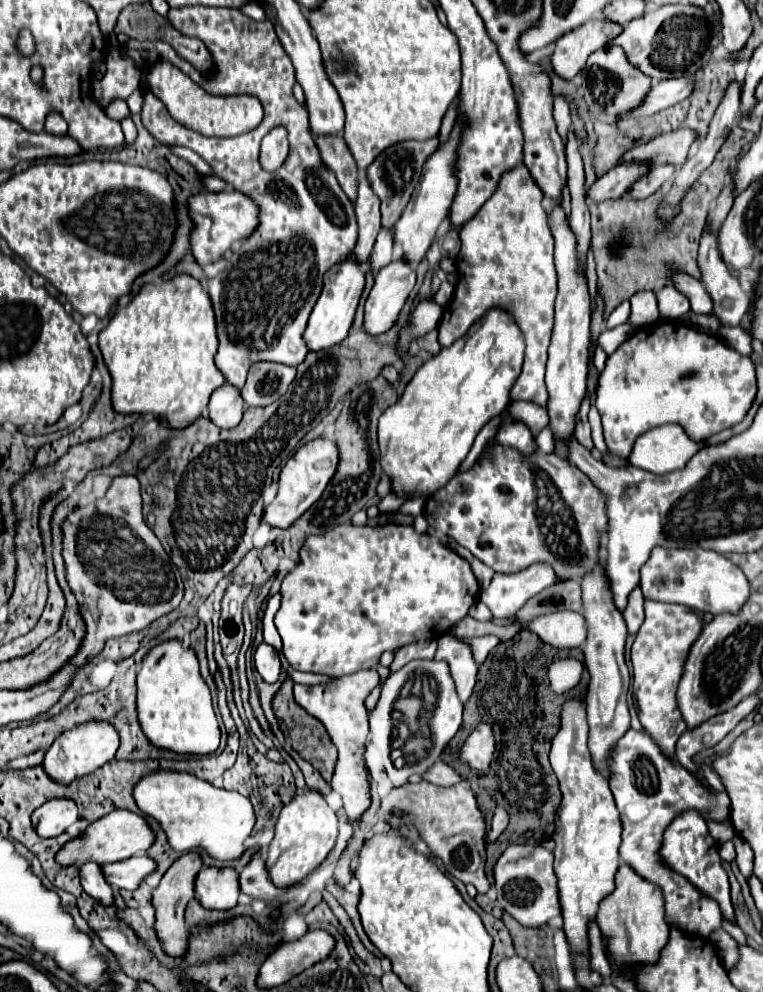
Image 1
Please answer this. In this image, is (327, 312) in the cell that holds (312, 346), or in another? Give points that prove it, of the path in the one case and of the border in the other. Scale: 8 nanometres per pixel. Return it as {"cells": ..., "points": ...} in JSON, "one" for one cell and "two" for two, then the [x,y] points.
{"cells":"one","points":[[322,329]]}

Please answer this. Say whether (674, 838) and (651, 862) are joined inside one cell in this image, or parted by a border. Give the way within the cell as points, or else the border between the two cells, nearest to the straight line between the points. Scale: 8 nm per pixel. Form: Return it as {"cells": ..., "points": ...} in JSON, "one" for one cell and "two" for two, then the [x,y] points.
{"cells":"two","points":[[683,812],[665,830],[663,845],[660,849],[661,858],[679,874]]}

